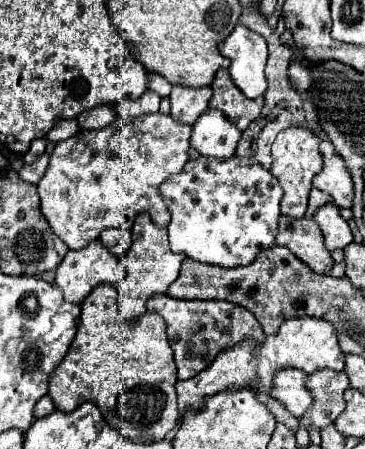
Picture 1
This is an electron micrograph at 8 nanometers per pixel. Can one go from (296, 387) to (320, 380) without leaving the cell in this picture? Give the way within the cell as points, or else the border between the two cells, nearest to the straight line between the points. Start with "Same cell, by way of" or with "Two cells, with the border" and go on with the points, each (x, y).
Two cells, with the border (299, 419), (305, 416), (312, 406), (315, 406), (316, 396), (313, 395), (313, 391), (307, 385), (309, 375)

